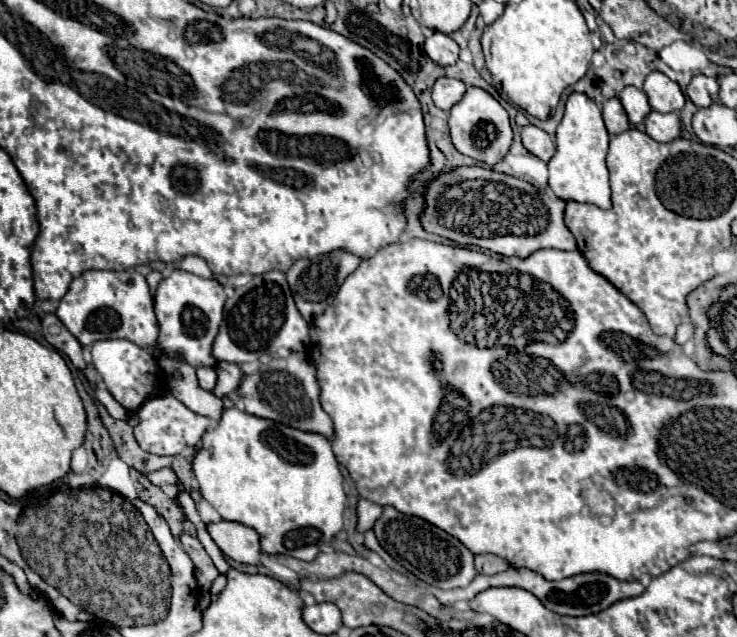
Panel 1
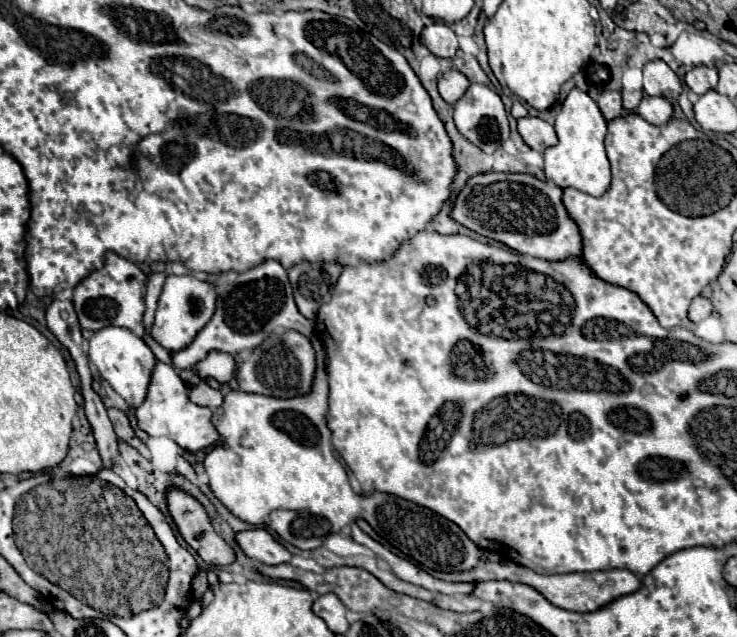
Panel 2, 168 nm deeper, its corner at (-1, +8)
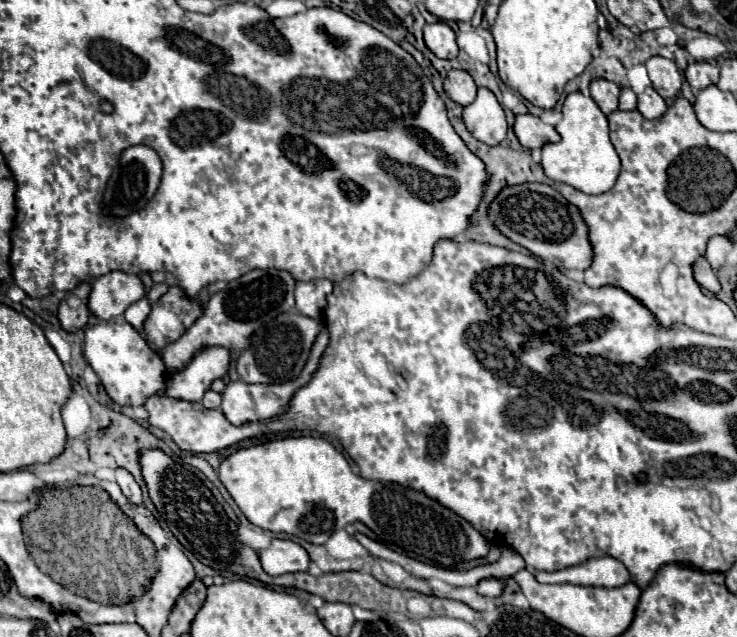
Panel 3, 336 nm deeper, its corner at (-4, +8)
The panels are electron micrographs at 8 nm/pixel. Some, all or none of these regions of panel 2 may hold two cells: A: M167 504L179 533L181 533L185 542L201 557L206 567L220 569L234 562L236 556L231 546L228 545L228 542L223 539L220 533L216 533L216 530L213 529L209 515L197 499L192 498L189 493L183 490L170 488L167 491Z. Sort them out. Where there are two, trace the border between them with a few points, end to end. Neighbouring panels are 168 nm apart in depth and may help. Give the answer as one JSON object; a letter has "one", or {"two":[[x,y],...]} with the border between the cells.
{"A":"one"}

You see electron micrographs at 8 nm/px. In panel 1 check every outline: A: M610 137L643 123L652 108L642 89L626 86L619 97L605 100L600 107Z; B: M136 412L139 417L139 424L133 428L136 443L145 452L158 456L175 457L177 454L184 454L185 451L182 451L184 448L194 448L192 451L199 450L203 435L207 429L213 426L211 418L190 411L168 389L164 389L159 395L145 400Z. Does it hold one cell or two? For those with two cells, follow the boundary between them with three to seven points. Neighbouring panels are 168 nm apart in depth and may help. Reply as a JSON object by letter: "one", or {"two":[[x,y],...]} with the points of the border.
{"A":{"two":[[619,97],[618,99],[627,116],[627,120],[632,125]]},"B":"one"}

